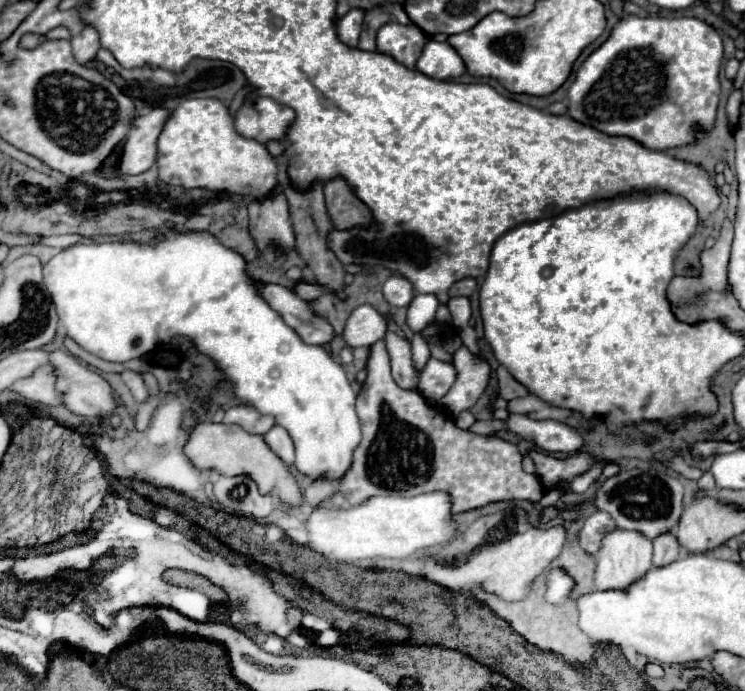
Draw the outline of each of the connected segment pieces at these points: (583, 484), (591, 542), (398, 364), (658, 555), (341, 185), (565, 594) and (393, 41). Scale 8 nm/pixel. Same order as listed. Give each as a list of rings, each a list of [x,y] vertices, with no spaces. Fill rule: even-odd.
[[[597,464],[597,466],[593,466],[587,474],[583,474],[583,476],[579,476],[579,478],[575,478],[575,480],[571,482],[571,490],[573,490],[573,492],[577,492],[577,494],[587,492],[587,490],[589,490],[589,486],[591,486],[591,482],[593,482],[593,480],[597,480],[597,476],[601,474],[601,468],[603,468],[603,464]]]
[[[593,512],[587,520],[585,520],[585,526],[581,528],[579,532],[579,544],[585,552],[589,554],[597,554],[597,550],[601,548],[601,538],[605,534],[609,534],[609,530],[615,530],[615,522],[613,518],[609,518],[609,514],[605,512]]]
[[[387,332],[385,342],[387,342],[389,356],[391,356],[391,368],[393,368],[393,378],[395,378],[397,386],[401,386],[405,390],[415,390],[419,384],[421,372],[415,368],[411,344],[393,332]]]
[[[661,534],[653,540],[653,566],[669,566],[669,562],[675,562],[681,556],[683,552],[675,534]]]
[[[333,178],[333,182],[325,182],[325,204],[333,228],[349,230],[349,226],[373,226],[373,212],[353,190],[349,190],[349,182],[345,178]]]
[[[555,568],[549,572],[549,584],[547,584],[545,598],[551,604],[563,604],[565,600],[569,600],[571,588],[573,588],[573,580],[563,570]]]
[[[389,22],[377,32],[377,52],[387,54],[413,70],[429,36],[419,26],[413,24],[395,26],[395,24],[399,22]]]

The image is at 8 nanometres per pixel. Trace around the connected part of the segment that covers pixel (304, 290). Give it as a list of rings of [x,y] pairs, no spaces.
[[[297,282],[295,284],[295,288],[293,288],[293,292],[301,298],[301,300],[315,300],[315,298],[319,298],[325,290],[323,290],[323,286],[321,284],[311,284],[311,282]]]

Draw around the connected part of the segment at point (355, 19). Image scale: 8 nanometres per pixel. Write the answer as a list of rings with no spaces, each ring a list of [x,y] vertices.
[[[351,10],[339,20],[339,26],[337,26],[339,40],[343,44],[347,44],[349,48],[357,48],[359,34],[361,34],[361,24],[363,24],[363,14],[365,14],[363,10]]]

